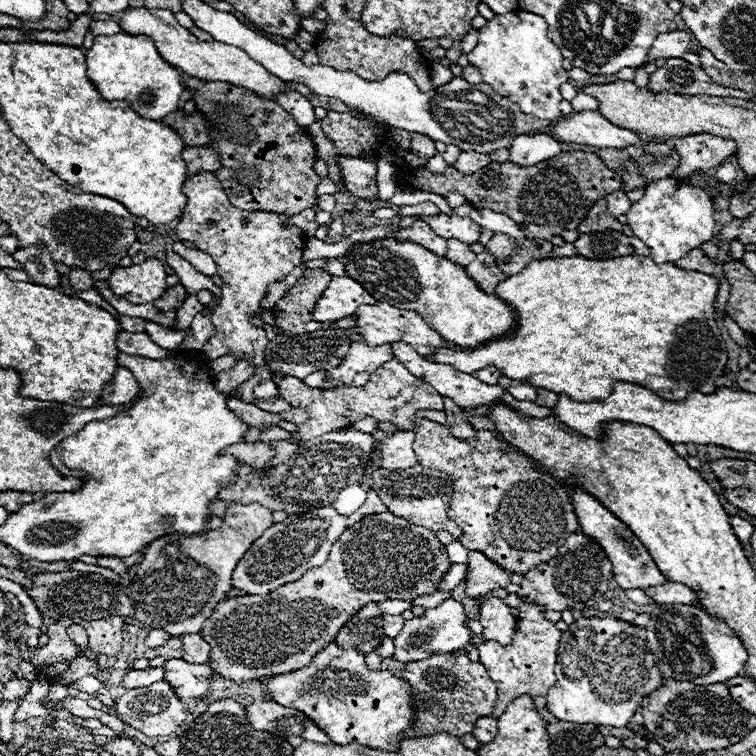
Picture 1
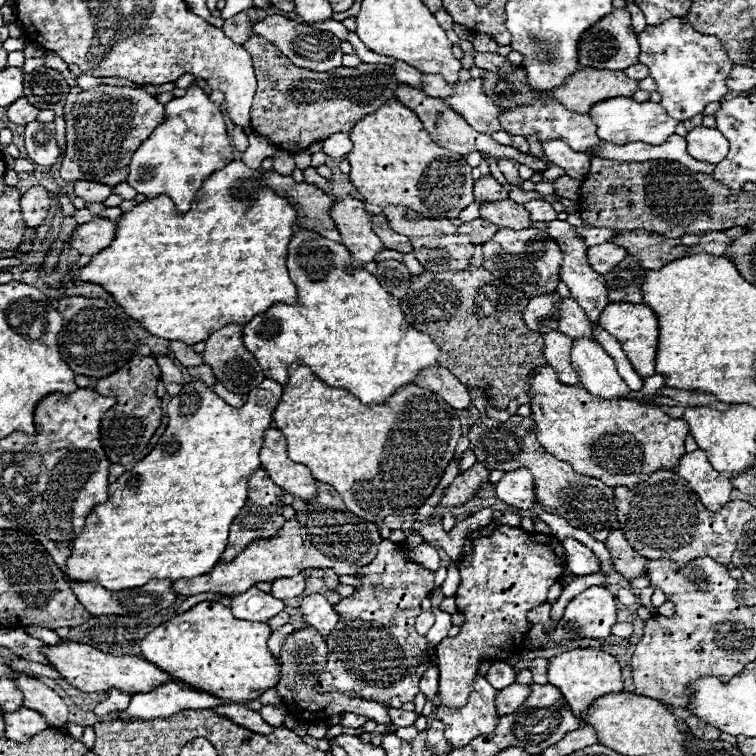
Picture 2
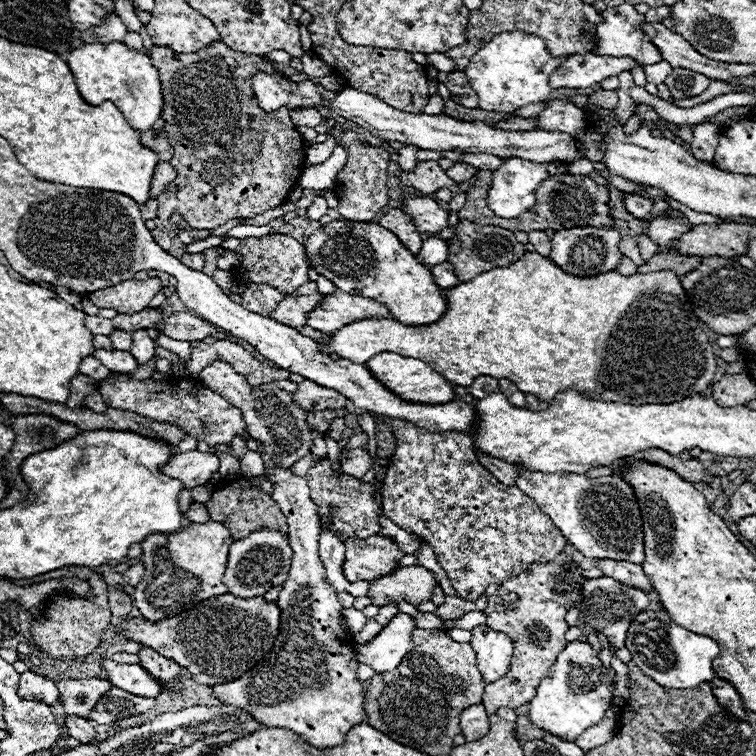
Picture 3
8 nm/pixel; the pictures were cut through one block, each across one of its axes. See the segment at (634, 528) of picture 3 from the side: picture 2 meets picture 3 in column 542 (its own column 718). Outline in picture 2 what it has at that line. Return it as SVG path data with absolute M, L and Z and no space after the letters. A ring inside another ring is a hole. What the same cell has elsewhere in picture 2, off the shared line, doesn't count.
M702 450L684 454L674 470L690 484L706 510L722 510L722 506L730 502L730 492L734 490L734 486L730 486L730 478L726 474L718 474Z

